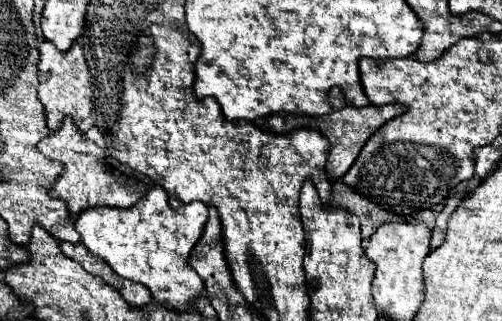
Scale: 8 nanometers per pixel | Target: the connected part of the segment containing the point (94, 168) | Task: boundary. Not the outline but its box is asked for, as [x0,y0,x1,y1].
[37,117,145,219]

